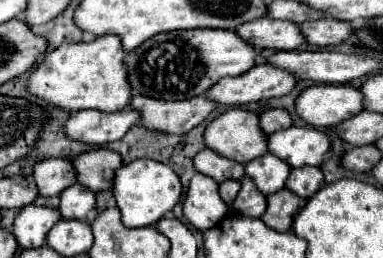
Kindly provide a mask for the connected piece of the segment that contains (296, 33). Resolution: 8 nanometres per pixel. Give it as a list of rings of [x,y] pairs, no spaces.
[[[259,18],[237,28],[239,36],[245,36],[249,44],[255,48],[275,48],[275,50],[297,50],[303,40],[303,32],[299,24],[291,20],[273,20],[273,18]]]

